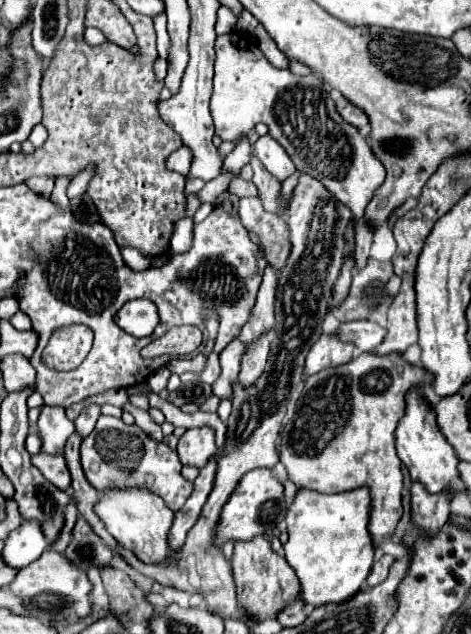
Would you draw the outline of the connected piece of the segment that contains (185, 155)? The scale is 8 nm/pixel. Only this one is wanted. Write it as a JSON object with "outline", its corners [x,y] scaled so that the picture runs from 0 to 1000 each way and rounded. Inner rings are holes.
{"outline":[[[378,233],[374,240],[365,240],[357,249],[352,249],[352,265],[378,271],[378,274],[399,274],[399,265],[403,265],[403,252],[408,252],[408,243],[399,233]]]}

